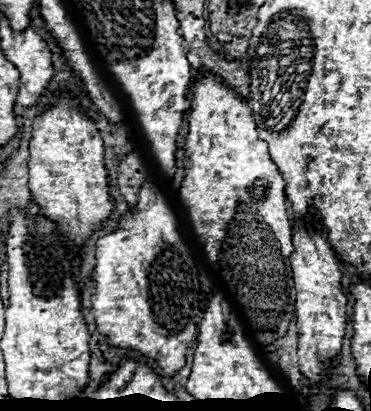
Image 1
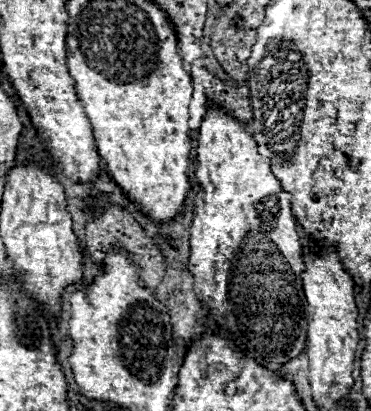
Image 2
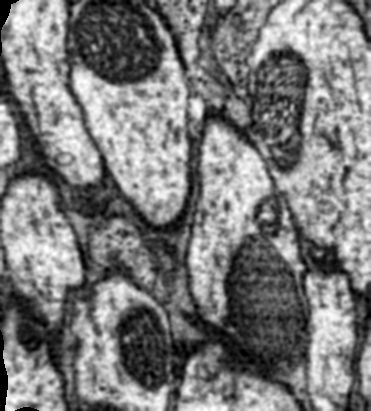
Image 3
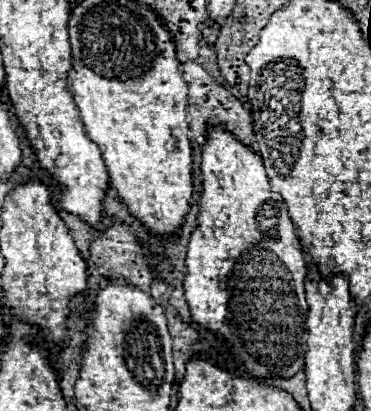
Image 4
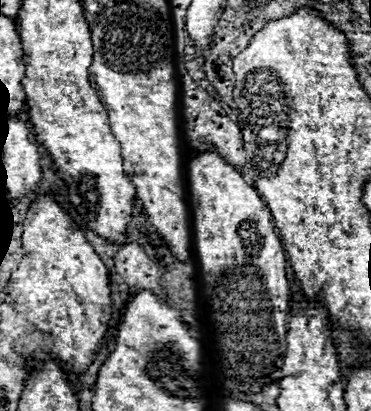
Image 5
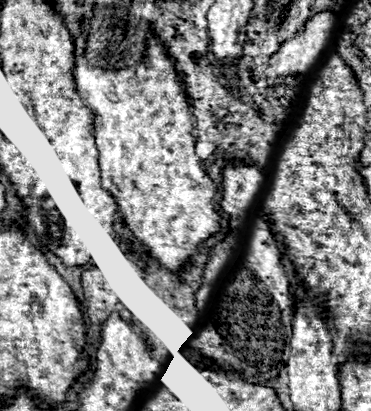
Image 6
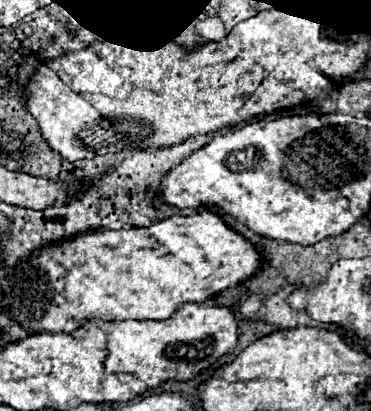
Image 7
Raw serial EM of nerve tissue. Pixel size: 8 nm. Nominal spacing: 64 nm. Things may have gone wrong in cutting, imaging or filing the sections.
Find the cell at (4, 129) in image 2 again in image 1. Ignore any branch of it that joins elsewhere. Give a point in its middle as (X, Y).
(25, 49)

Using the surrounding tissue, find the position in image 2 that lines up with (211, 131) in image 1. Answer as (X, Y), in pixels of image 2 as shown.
(218, 149)

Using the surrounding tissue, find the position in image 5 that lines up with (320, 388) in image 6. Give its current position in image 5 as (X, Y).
(324, 407)

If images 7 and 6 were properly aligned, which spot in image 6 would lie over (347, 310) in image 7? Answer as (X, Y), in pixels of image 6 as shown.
(115, 382)

